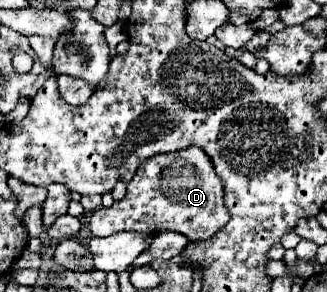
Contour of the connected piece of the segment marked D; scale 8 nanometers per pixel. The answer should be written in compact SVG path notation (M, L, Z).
M190 146L170 154L156 154L138 166L122 200L116 200L110 208L98 208L92 212L88 228L94 236L110 236L122 230L142 234L172 230L190 240L210 238L230 218L222 194L222 182L202 148Z

